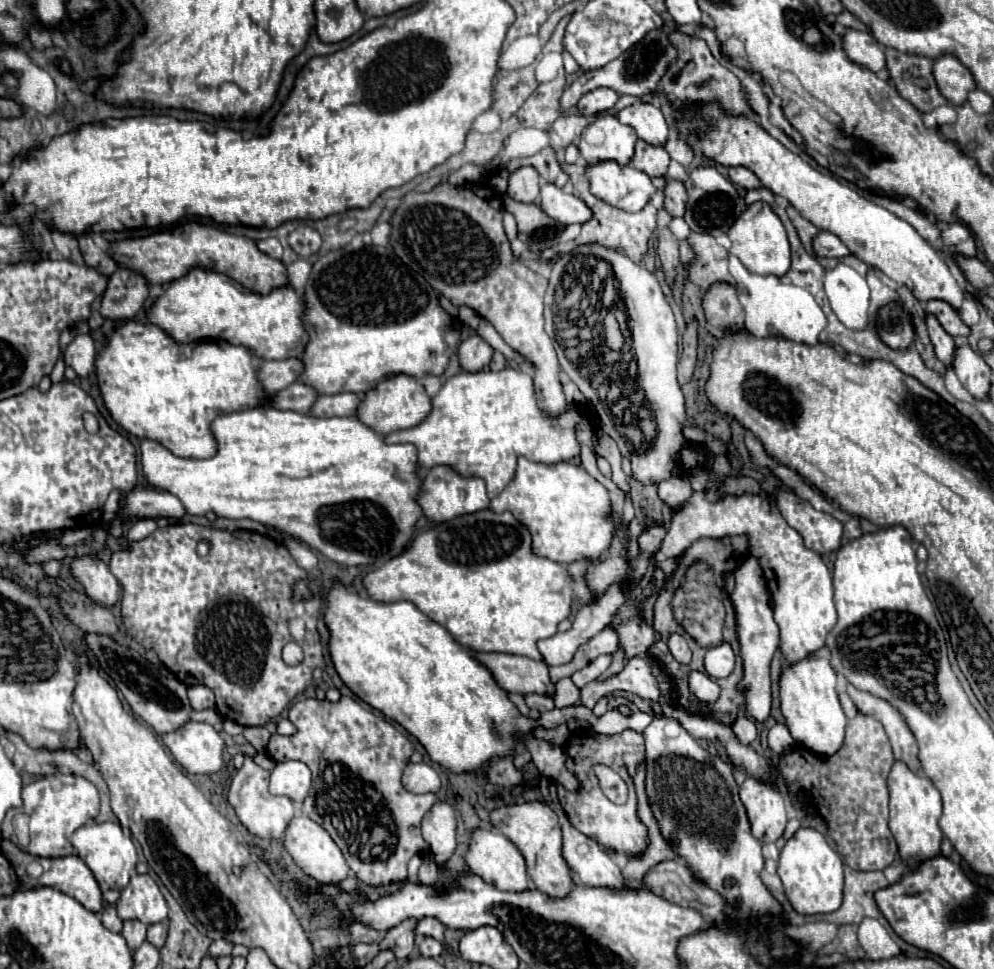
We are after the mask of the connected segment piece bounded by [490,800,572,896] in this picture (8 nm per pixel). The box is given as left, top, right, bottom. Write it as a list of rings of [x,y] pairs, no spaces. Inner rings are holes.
[[[534,800],[502,806],[490,812],[490,822],[520,850],[526,860],[530,880],[538,890],[548,896],[566,896],[566,892],[570,892],[572,876],[566,868],[566,860],[562,860],[562,830],[556,812],[548,804]]]

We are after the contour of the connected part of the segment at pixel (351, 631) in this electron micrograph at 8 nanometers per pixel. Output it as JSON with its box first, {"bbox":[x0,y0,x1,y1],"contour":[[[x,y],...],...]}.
{"bbox":[324,580,652,772],"contour":[[[336,580],[330,592],[324,596],[326,614],[324,624],[330,632],[328,648],[334,662],[334,668],[342,682],[366,704],[380,710],[386,718],[396,720],[404,726],[418,742],[426,748],[430,758],[452,772],[470,772],[480,770],[486,760],[492,756],[506,756],[514,748],[514,736],[532,732],[536,726],[556,728],[564,722],[582,720],[598,734],[618,734],[626,728],[642,732],[646,724],[650,724],[652,716],[636,710],[632,716],[622,716],[618,710],[608,710],[604,716],[594,716],[586,706],[568,706],[564,710],[552,710],[542,714],[538,720],[522,716],[516,706],[508,700],[506,692],[496,684],[494,676],[482,666],[474,654],[460,646],[440,624],[432,622],[426,614],[422,614],[412,602],[376,602],[368,596],[360,596],[356,590],[344,586]]]}

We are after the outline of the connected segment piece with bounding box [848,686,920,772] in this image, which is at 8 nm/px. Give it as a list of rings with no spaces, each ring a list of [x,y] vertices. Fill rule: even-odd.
[[[848,686],[848,696],[852,698],[852,702],[856,704],[856,708],[866,714],[876,718],[878,722],[882,722],[888,740],[892,744],[894,750],[894,758],[898,760],[906,760],[906,764],[910,764],[910,768],[914,768],[914,772],[920,768],[918,762],[918,746],[916,740],[912,736],[912,732],[906,728],[906,722],[902,720],[900,712],[888,704],[886,700],[878,698],[878,696],[870,696],[868,692],[856,690],[854,686]]]

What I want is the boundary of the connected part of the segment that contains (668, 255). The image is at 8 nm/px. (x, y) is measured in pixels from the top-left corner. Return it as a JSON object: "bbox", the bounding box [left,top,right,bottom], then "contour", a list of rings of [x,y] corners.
{"bbox":[658,206,680,284],"contour":[[[664,206],[658,210],[658,256],[662,262],[662,272],[666,276],[666,282],[672,284],[676,276],[676,266],[680,262],[680,252],[678,252],[678,238],[668,230],[672,216],[666,212]]]}

